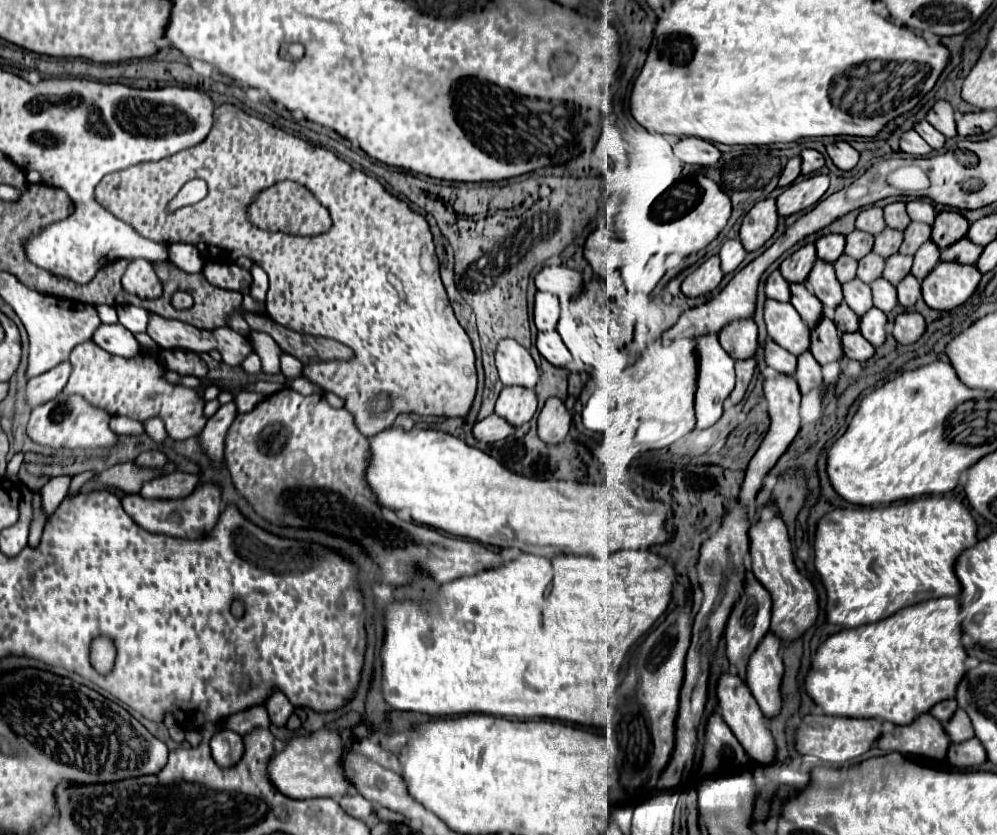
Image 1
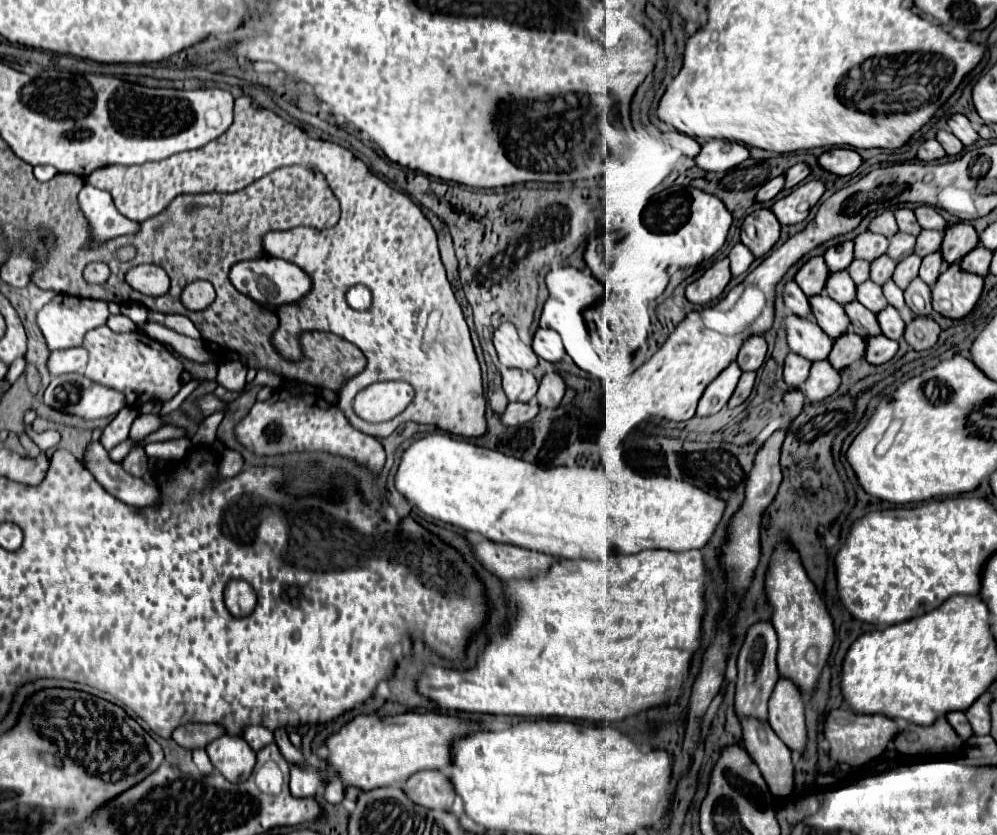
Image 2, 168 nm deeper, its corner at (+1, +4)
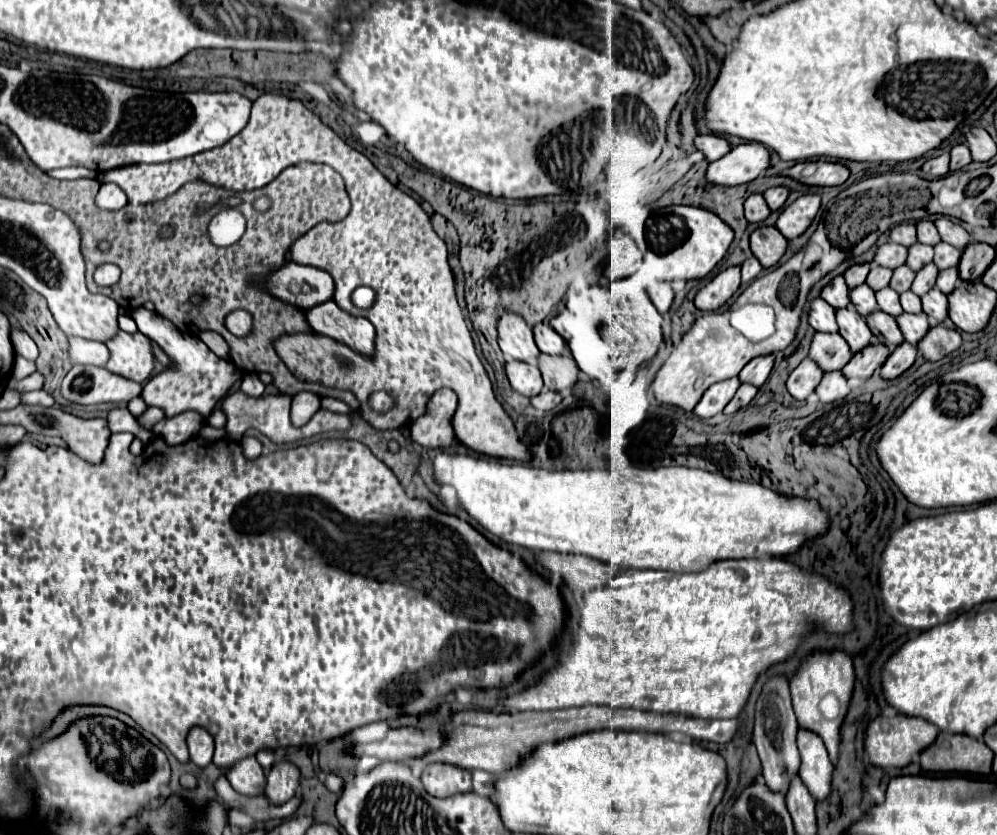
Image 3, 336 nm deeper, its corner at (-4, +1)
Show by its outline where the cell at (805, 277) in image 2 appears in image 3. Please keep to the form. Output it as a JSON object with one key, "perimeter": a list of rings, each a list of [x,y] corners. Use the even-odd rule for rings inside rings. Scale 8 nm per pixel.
{"perimeter":[[[839,275],[835,277],[823,291],[821,291],[821,297],[833,305],[835,309],[843,309],[843,307],[849,307],[849,287],[845,285],[845,279]]]}

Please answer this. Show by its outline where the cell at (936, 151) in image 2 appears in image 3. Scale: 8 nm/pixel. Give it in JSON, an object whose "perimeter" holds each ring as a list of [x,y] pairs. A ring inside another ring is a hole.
{"perimeter":[[[941,153],[939,157],[933,157],[929,159],[925,165],[923,165],[923,171],[937,179],[937,177],[945,177],[949,173],[949,153]]]}

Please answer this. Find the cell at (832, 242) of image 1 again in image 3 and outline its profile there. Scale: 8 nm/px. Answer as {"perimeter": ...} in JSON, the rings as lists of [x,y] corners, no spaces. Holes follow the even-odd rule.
{"perimeter":[[[869,263],[849,267],[849,269],[845,271],[845,275],[843,275],[845,281],[847,281],[847,285],[849,285],[849,289],[855,289],[855,287],[863,285],[863,283],[865,283],[865,277],[867,277],[867,273],[869,273],[869,269],[871,269]]]}

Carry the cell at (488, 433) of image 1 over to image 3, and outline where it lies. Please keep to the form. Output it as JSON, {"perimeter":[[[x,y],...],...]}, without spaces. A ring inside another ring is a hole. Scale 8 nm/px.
{"perimeter":[[[543,391],[543,393],[539,393],[537,397],[533,397],[531,399],[531,405],[533,407],[537,407],[537,409],[543,409],[543,411],[547,411],[547,409],[553,409],[553,407],[557,407],[559,403],[561,403],[561,393],[553,393],[553,391]]]}

